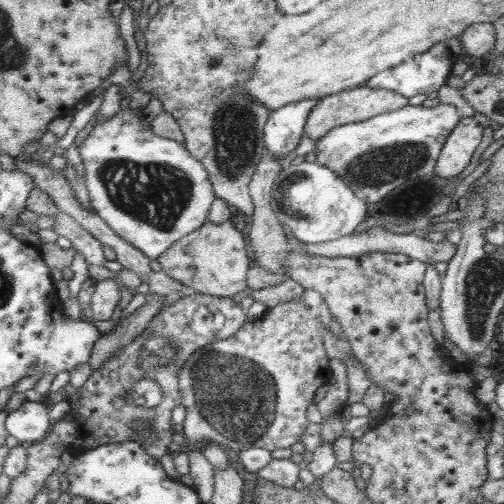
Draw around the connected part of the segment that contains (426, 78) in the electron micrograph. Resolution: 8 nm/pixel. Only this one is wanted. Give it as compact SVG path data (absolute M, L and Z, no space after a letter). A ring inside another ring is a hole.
M445 42L434 44L430 50L424 53L418 53L408 61L398 64L398 66L390 66L388 70L378 72L372 78L364 82L363 86L370 88L388 89L402 96L410 98L416 94L429 94L436 92L442 88L446 80L455 69L455 55L448 48Z

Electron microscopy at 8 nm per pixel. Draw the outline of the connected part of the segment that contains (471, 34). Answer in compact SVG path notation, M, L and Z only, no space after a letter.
M478 22L464 29L459 36L463 52L469 57L484 58L496 44L496 32L492 23Z

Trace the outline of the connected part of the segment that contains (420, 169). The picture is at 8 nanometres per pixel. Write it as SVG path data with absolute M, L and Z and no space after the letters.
M446 103L434 107L408 104L362 122L336 126L316 140L316 163L342 177L364 203L378 203L404 181L433 172L446 138L460 122L456 108Z

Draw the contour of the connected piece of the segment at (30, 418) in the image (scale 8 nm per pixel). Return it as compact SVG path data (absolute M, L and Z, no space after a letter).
M25 400L18 409L7 415L5 427L8 434L25 445L42 440L54 423L49 410L50 407L44 402Z

